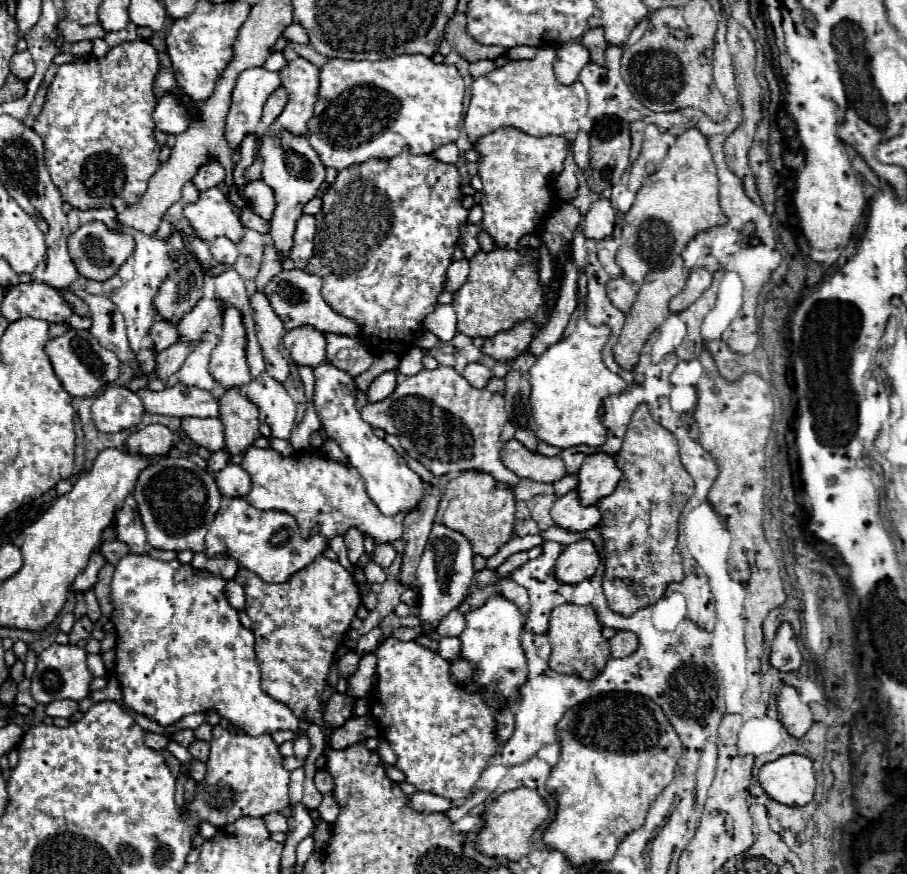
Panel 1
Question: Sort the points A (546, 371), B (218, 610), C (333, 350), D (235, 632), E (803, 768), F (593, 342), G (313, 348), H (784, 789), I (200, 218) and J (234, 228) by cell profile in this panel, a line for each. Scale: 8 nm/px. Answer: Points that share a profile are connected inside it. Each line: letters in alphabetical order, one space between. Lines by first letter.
A F
B D
C
E H
G
I J

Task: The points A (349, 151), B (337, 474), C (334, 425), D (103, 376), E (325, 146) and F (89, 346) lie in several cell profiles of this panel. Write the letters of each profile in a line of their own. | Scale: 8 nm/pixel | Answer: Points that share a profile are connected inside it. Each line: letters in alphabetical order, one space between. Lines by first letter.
A E
B
C
D F

